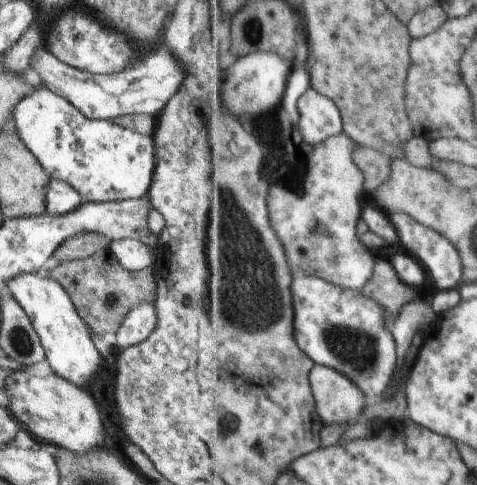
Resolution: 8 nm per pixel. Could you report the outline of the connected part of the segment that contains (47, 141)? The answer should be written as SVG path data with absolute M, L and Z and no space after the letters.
M40 85L31 94L19 98L11 110L10 126L15 130L23 146L35 156L50 178L67 182L82 202L107 202L136 199L146 194L155 166L154 150L150 135L117 126L104 119L88 119L62 96L53 94Z

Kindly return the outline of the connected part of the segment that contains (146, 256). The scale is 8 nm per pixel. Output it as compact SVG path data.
M133 239L110 241L107 249L116 258L119 266L129 271L141 270L147 266L153 267L156 259L147 244Z

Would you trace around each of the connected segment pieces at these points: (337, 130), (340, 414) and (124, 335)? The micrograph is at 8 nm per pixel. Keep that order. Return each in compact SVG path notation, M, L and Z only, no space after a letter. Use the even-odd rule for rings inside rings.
M309 87L297 102L301 138L315 146L343 133L343 120L337 104Z
M315 363L311 370L311 386L323 426L340 423L350 426L363 420L361 413L368 404L367 396L341 370Z
M143 299L135 308L131 308L127 312L118 328L114 331L116 335L115 351L145 340L153 328L155 328L153 300L145 302L145 299Z

